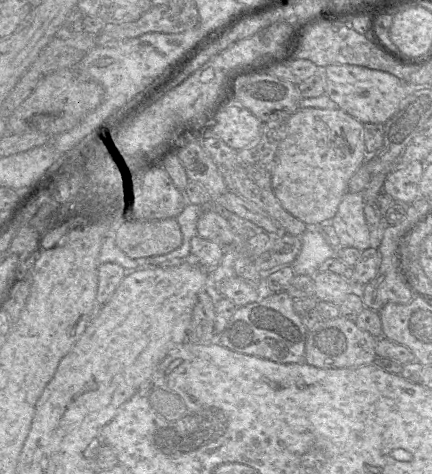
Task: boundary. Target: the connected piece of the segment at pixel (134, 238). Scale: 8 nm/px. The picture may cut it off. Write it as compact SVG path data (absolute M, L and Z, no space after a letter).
M176 218L157 221L124 221L115 232L115 242L133 259L168 254L182 244L183 236Z

